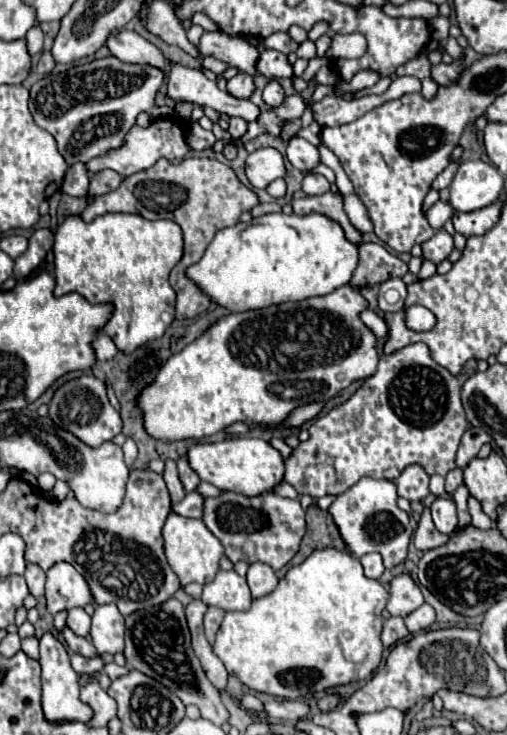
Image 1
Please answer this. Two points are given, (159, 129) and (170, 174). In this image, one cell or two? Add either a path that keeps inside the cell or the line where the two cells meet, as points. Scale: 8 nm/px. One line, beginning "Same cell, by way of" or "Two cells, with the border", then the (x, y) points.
Two cells, with the border (124, 178), (134, 175), (139, 171), (149, 169), (159, 159), (163, 158), (170, 162), (177, 162), (193, 154)

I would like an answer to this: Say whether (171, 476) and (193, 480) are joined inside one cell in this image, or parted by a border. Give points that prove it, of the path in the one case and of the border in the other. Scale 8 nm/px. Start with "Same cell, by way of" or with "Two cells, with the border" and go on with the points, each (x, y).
Two cells, with the border (177, 461), (179, 477), (181, 478), (181, 483), (183, 484), (185, 491), (187, 492)

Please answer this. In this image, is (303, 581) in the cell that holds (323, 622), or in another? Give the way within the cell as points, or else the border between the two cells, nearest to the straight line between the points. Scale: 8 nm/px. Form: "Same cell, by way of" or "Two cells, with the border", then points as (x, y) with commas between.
Same cell, by way of (319, 601)

